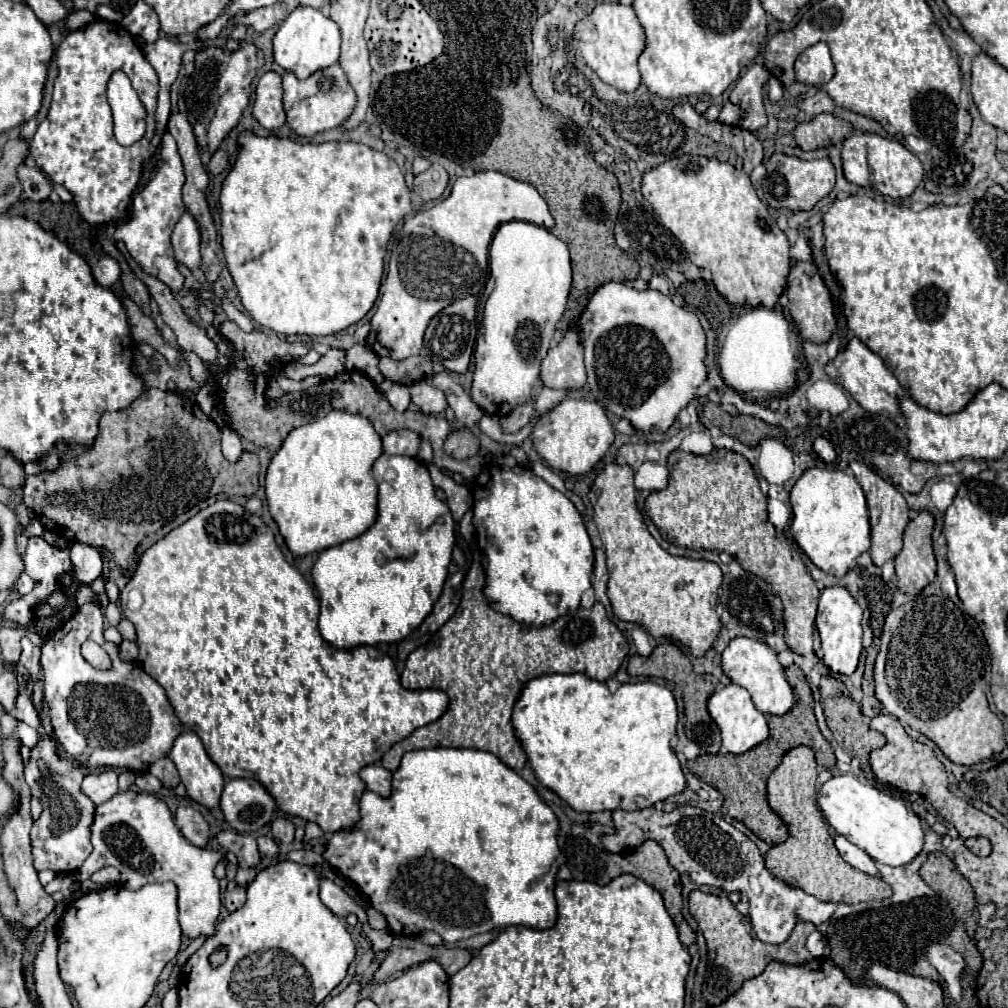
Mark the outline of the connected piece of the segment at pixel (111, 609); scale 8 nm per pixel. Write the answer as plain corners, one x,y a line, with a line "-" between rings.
108,603
106,611
104,611
104,617
108,619
108,623
112,627
118,627
118,623
122,621
122,611
120,611
120,607
116,603

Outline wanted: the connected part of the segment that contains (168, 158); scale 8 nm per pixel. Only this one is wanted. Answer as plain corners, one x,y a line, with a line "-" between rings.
170,133
164,135
160,153
162,153
162,167
156,171
154,179
132,197
130,215
124,223
120,223
116,227
114,239
124,241
130,257
144,269
144,273
166,283
172,289
172,293
176,295
184,285
184,275
180,273
178,261
172,253
170,235
172,235
176,221
186,211
186,207
184,207
184,201
182,201
184,167
182,167
182,161
178,157
178,151
176,151
176,141
172,139

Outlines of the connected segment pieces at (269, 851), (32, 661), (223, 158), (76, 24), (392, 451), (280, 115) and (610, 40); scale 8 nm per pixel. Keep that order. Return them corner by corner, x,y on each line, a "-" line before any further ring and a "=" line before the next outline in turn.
258,837
258,851
266,857
274,857
274,855
278,855
278,843
274,839
=
22,637
22,657
20,663
30,671
32,677
40,671
40,647
36,647
28,637
=
218,149
218,151
212,155
208,169
210,169
210,173
220,175
226,167
228,167
228,151
226,151
226,149
=
74,11
72,15
66,17
66,21
68,21
68,29
70,29
70,31
76,31
76,29
88,25
92,19
94,19
94,15
88,13
88,11
=
400,429
392,431
384,437
384,453
386,455
404,455
404,457
418,457
420,451
420,441
422,437
416,431
410,429
=
268,71
260,77
252,117
268,131
276,131
284,125
286,115
282,107
282,77
278,73
=
600,3
594,11
576,23
574,39
582,49
582,57
590,69
606,83
620,91
634,93
640,85
640,71
638,71
638,57
644,51
646,37
644,29
636,19
632,7
622,3

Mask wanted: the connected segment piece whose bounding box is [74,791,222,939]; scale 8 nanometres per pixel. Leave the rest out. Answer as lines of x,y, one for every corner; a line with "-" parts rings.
120,791
116,797
96,807
96,817
90,829
94,851
74,873
78,881
90,879
94,871
106,865
112,865
122,873
122,885
128,889
140,889
154,881
172,881
178,887
178,921
182,933
190,939
200,935
208,939
216,933
222,901
214,867
222,859
222,853
190,845
174,825
172,813
160,797
152,793

